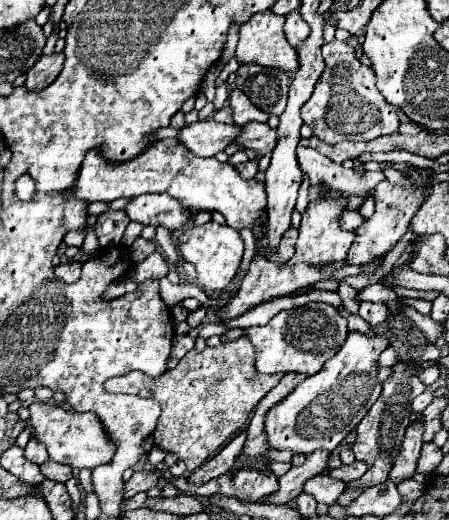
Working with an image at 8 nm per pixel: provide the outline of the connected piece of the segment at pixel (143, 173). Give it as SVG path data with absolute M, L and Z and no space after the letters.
M176 139L154 141L142 151L142 155L130 161L106 161L100 149L90 149L66 197L82 199L88 203L94 201L108 203L120 197L136 197L142 193L168 193L170 197L182 201L182 205L190 207L192 211L218 211L224 215L226 223L234 229L254 229L258 225L258 219L264 219L262 237L256 241L260 249L256 249L256 253L266 255L268 251L268 259L279 264L287 262L295 253L298 231L294 227L290 227L282 235L280 245L274 253L266 249L266 187L262 181L256 179L246 181L236 173L232 165L220 163L214 157L208 159L196 157Z

